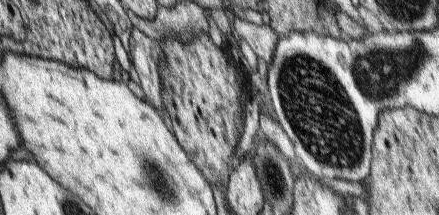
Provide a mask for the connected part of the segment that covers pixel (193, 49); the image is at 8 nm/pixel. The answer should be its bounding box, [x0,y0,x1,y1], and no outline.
[159,30,243,192]

